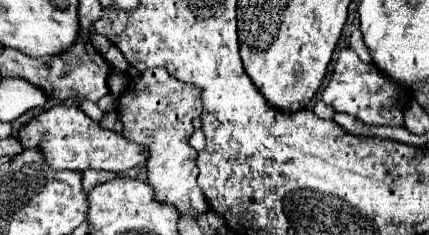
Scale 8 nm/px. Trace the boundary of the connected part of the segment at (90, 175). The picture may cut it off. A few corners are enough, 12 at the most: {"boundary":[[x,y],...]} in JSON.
{"boundary":[[96,170],[82,172],[84,192],[96,188],[96,184],[104,184],[114,180],[116,172],[96,172]]}

